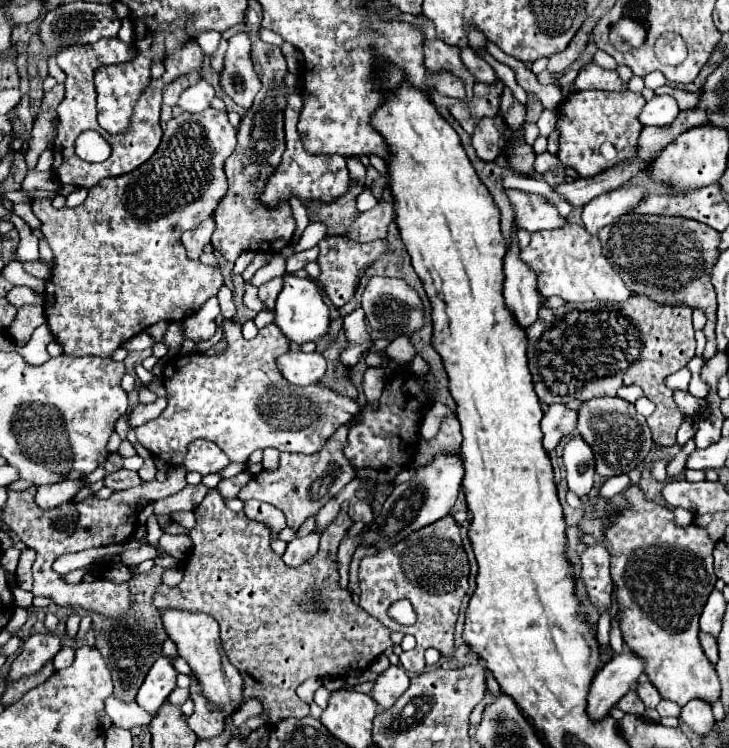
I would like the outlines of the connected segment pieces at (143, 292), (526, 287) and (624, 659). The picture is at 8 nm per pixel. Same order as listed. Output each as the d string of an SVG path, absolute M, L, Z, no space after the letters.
M206 109L202 113L180 113L178 117L168 121L168 127L164 131L162 143L156 149L156 153L138 169L132 171L130 175L120 175L118 179L104 179L102 183L94 185L92 189L88 189L88 199L74 207L74 209L66 209L62 207L60 211L52 207L50 199L36 199L32 201L32 211L34 215L40 219L40 231L44 233L50 249L54 251L54 267L52 267L52 275L46 281L46 289L44 289L44 311L46 311L46 319L48 319L48 327L54 335L54 339L64 347L66 355L74 355L74 357L84 357L84 355L94 355L94 357L110 357L114 349L118 349L124 341L128 341L130 337L146 331L150 325L162 321L168 323L176 323L180 319L186 319L190 315L194 315L210 297L218 295L220 287L224 285L220 267L210 267L204 265L200 261L190 261L186 257L186 251L182 247L182 233L188 229L198 227L198 223L202 223L202 219L212 217L214 207L220 203L224 191L226 191L226 177L224 177L224 163L226 159L232 155L236 147L236 129L230 125L226 111L216 111L216 109Z
M516 227L512 229L512 247L508 251L508 257L504 259L504 301L508 311L514 315L516 323L520 327L528 327L538 319L538 309L542 303L542 297L538 295L534 287L534 271L526 267L518 259L518 241L514 239Z
M624 651L624 655L614 655L594 677L590 685L586 713L592 721L604 719L610 709L630 691L632 683L642 675L644 663L632 651Z

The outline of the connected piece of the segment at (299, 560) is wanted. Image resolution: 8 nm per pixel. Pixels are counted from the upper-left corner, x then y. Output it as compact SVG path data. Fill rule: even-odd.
M312 531L306 537L296 537L292 543L288 543L288 549L282 555L282 559L288 563L288 567L298 567L316 555L318 543L320 543L318 531Z

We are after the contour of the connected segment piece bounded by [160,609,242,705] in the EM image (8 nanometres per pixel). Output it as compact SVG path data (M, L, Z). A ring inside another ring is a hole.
M162 609L160 615L162 615L162 623L166 627L168 637L178 645L178 655L184 657L190 669L198 675L198 681L202 683L206 699L216 705L222 705L228 701L240 701L242 677L236 671L236 667L230 665L226 655L222 655L222 643L220 643L216 619L206 613L192 613L182 609Z

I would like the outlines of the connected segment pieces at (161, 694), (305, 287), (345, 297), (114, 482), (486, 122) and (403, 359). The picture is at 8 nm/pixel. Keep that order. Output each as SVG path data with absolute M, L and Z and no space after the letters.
M160 657L152 669L148 671L142 687L138 689L136 695L136 703L148 711L154 713L158 711L158 707L168 699L168 695L176 689L176 669L172 665L172 659L168 657Z
M284 273L282 279L284 279L284 287L276 301L276 319L274 319L276 325L294 343L316 341L330 327L330 311L322 301L318 287L310 279L300 279L294 273Z
M328 237L318 243L320 255L318 255L318 265L320 265L320 275L314 279L322 289L326 291L328 299L334 305L344 305L354 297L354 287L358 283L358 273L364 265L380 259L380 255L386 249L386 241L370 241L370 243L350 243L346 237Z
M123 468L117 472L106 475L104 483L106 483L106 487L110 487L110 489L114 489L114 491L124 491L124 489L130 489L130 487L134 487L134 485L140 485L142 479L138 477L138 472Z
M482 119L476 125L476 131L472 135L472 147L478 155L478 159L490 163L498 157L500 151L500 131L496 129L492 119Z
M402 335L402 337L398 337L398 339L394 339L392 343L390 343L390 347L386 349L386 353L388 353L388 357L392 359L392 361L396 361L396 363L400 363L400 365L408 365L412 359L414 359L414 347L412 347L412 343L410 343L410 339L406 337L406 335Z

